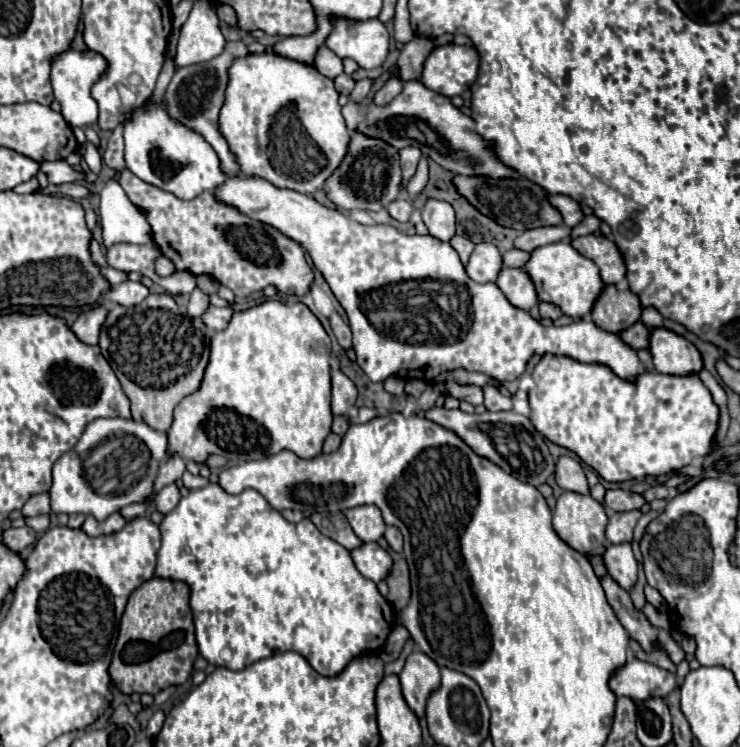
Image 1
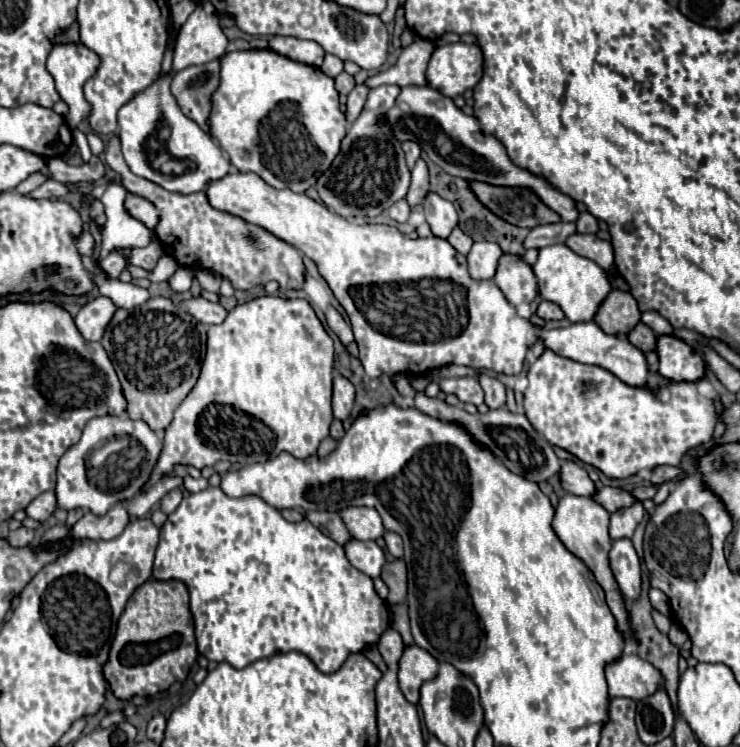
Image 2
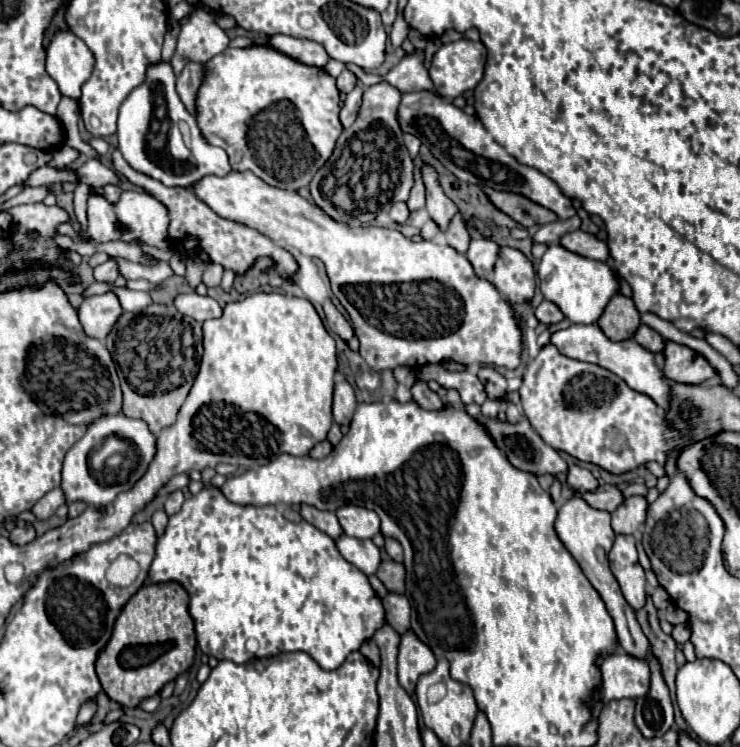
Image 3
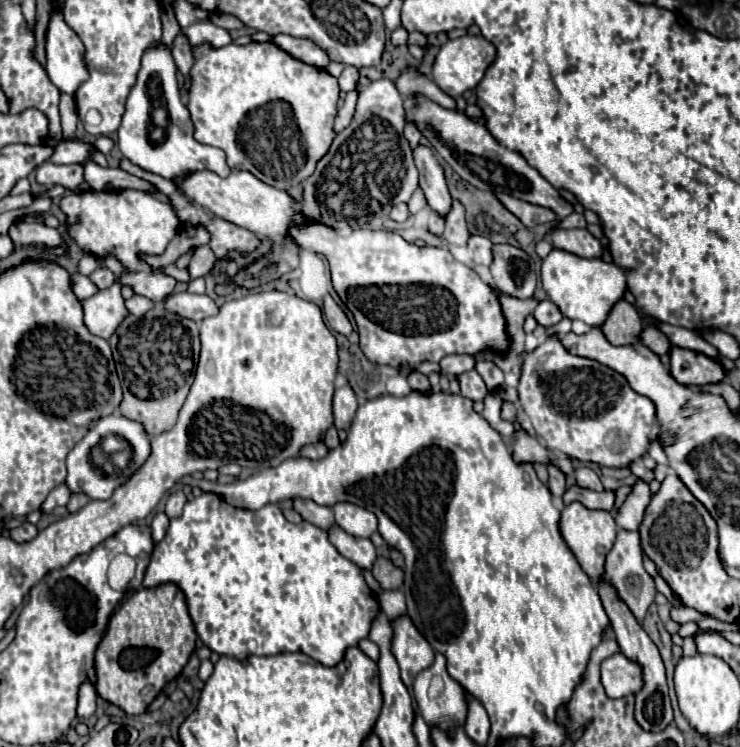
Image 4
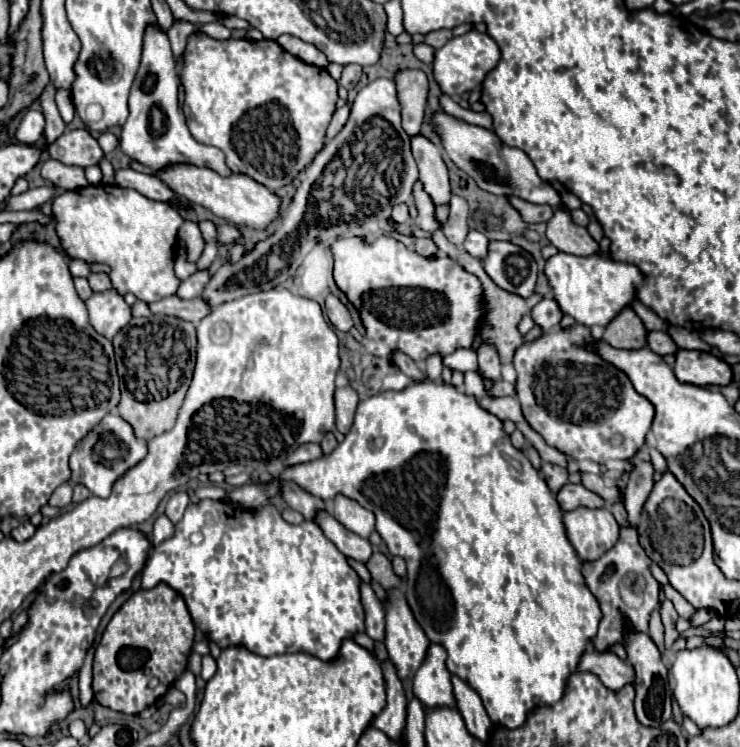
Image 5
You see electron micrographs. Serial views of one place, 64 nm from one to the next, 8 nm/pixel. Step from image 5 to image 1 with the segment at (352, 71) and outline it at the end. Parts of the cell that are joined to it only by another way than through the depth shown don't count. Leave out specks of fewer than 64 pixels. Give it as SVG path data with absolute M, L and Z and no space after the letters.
M340 74L336 80L334 80L334 84L336 84L336 90L340 92L340 94L350 94L352 92L352 88L354 88L354 80L352 80L352 76L348 76L348 74Z

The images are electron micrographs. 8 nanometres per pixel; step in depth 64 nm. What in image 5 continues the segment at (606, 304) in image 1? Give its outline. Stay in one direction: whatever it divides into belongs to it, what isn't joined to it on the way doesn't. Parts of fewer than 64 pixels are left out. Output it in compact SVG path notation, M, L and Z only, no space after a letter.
M624 308L608 326L604 332L604 342L608 342L612 348L622 350L640 350L648 344L648 330L644 328L642 320L636 316L632 308Z

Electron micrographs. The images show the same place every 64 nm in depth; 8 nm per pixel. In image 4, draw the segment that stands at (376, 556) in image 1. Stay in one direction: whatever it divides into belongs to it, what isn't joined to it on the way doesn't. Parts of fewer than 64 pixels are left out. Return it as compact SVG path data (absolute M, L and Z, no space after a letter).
M336 524L332 526L332 532L328 532L328 538L344 558L352 560L360 568L372 568L372 564L376 560L376 550L370 540L352 536Z

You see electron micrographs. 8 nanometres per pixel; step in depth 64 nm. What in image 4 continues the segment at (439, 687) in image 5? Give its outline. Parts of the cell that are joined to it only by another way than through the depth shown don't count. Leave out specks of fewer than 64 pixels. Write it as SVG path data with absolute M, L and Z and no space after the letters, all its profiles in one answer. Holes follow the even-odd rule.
M436 652L434 662L416 676L416 680L414 680L414 698L418 702L418 708L420 708L420 714L424 716L424 720L428 724L438 724L442 730L452 730L454 726L462 726L464 720L466 720L466 700L464 700L462 686L448 676L448 672L446 672L446 660L444 660L444 656L440 656L440 652ZM436 676L442 678L444 690L436 698L430 698L428 690L430 690L432 678L436 678Z

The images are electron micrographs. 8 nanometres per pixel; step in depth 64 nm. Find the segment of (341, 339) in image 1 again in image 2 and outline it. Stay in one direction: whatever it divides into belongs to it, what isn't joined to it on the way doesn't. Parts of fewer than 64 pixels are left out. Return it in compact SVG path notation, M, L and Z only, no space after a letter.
M328 306L324 314L326 314L326 322L328 322L330 330L340 338L340 342L342 342L344 346L348 346L348 344L354 340L350 324L346 324L346 320L340 316L340 312L338 312L336 308L332 308L332 306Z

